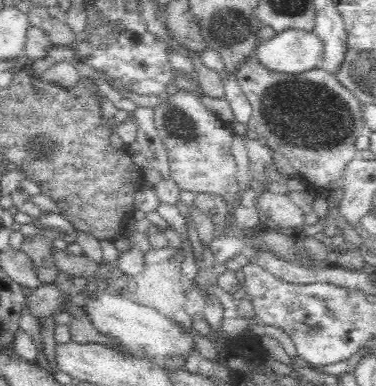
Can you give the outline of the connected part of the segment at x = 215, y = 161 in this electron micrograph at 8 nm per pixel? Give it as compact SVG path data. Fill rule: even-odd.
M181 89L177 90L175 94L163 95L159 99L159 104L153 108L153 126L165 144L170 166L169 177L176 187L180 191L189 190L196 195L203 192L221 195L231 208L230 217L228 217L228 222L231 223L233 202L235 202L237 194L241 193L236 179L237 162L231 152L231 144L233 144L233 136L235 136L231 123L221 121L217 114L204 107L199 96L195 93Z

